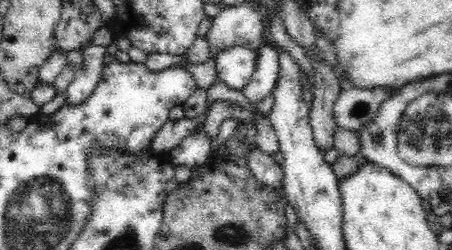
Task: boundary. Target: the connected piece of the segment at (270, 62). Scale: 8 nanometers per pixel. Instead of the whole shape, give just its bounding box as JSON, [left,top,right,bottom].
[242,42,280,103]

